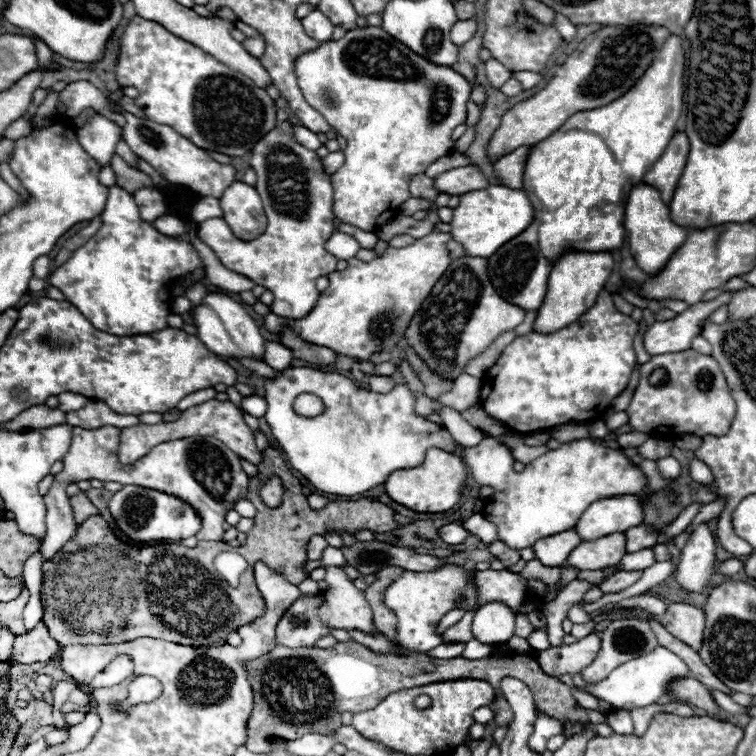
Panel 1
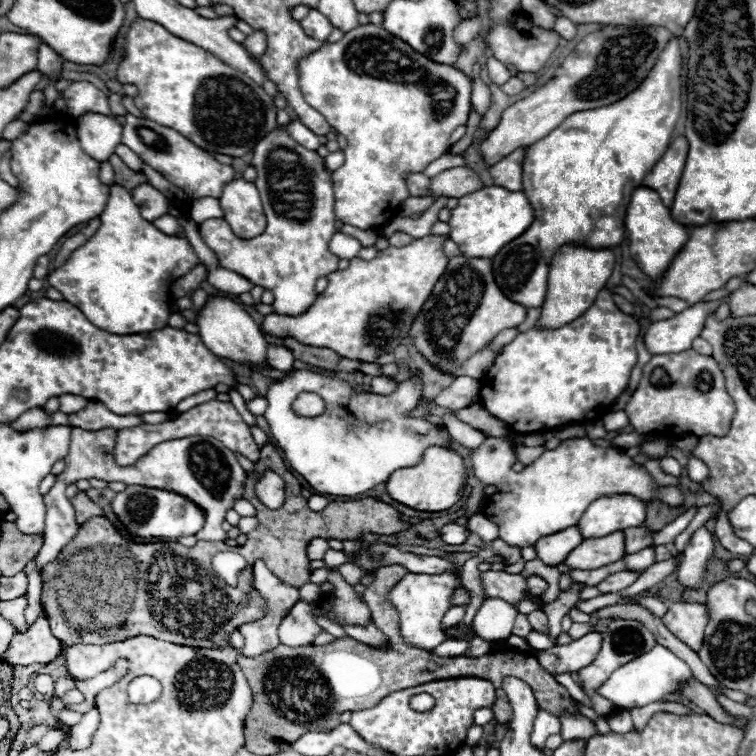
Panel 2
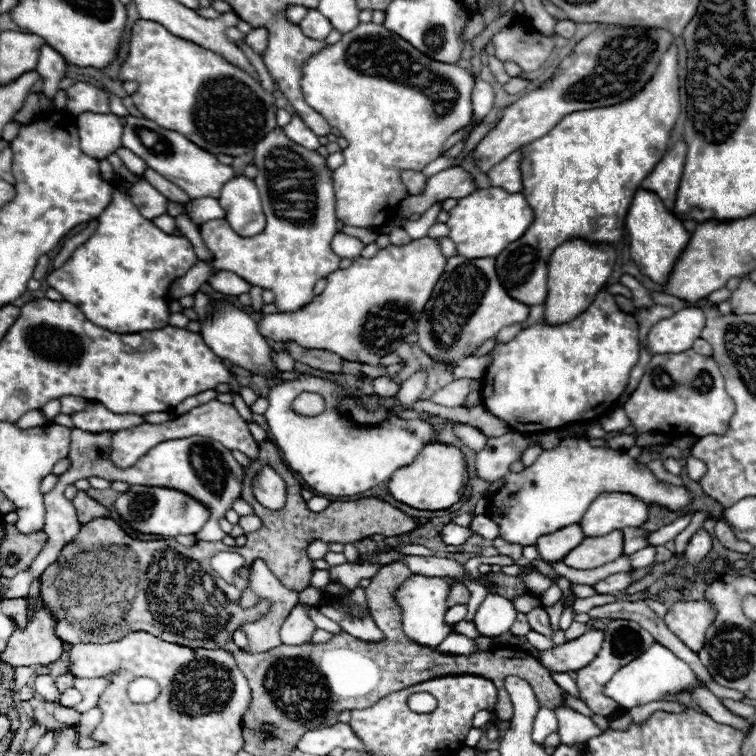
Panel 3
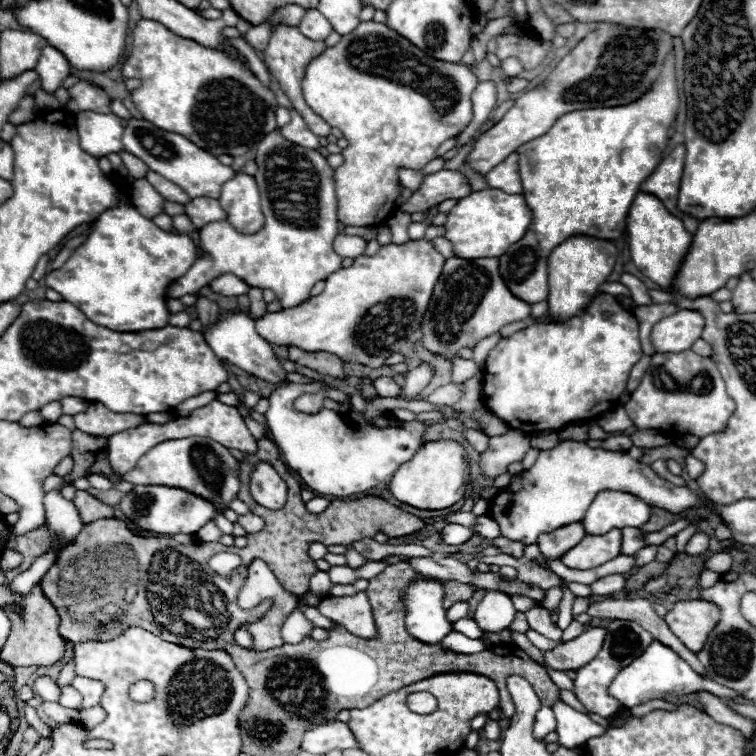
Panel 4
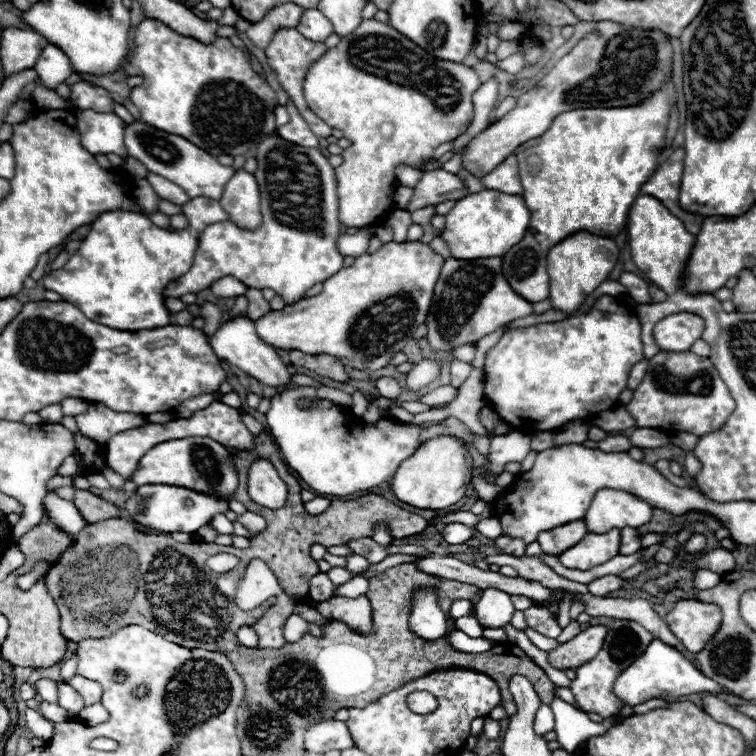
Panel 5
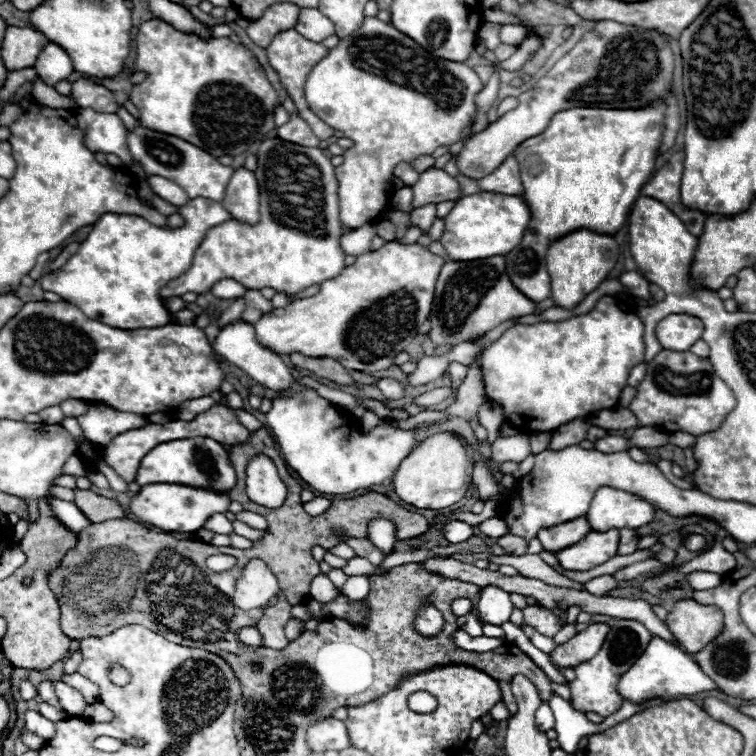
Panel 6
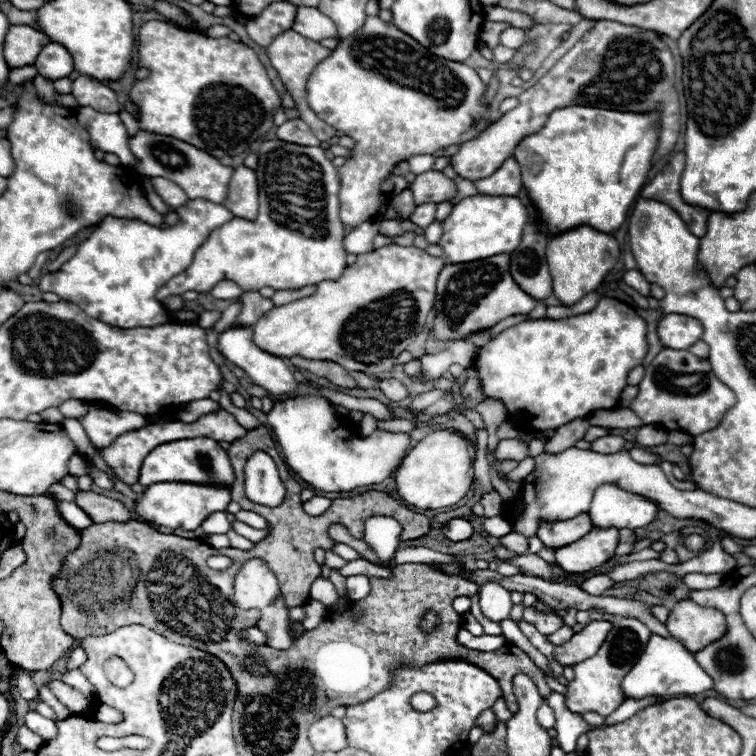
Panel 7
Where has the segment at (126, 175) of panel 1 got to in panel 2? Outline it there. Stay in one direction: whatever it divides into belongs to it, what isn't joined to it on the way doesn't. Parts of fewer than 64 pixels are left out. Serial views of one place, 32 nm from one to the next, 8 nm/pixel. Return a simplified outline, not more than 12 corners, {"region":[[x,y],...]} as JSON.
{"region":[[112,154],[110,164],[116,172],[116,184],[132,192],[148,182],[142,172],[130,170]]}

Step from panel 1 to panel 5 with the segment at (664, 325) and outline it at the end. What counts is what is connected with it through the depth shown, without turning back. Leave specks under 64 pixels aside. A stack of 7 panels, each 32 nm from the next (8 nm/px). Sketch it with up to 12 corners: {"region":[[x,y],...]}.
{"region":[[692,312],[666,316],[654,326],[660,352],[684,352],[702,336]]}

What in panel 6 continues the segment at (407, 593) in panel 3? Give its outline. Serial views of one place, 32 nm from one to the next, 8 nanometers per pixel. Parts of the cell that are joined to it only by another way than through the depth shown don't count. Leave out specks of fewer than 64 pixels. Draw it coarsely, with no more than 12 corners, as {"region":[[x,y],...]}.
{"region":[[436,606],[416,612],[414,628],[432,638],[442,632],[444,618]]}

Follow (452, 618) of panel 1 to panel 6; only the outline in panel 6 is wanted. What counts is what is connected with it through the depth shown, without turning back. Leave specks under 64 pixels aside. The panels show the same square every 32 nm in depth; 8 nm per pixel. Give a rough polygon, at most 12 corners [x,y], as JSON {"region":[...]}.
{"region":[[466,598],[452,603],[452,611],[457,616],[471,612],[473,603]]}

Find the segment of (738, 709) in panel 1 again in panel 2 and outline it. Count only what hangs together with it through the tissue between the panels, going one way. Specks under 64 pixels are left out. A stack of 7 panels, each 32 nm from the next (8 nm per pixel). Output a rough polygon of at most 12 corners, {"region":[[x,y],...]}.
{"region":[[716,694],[720,706],[734,716],[752,716],[752,708]]}

